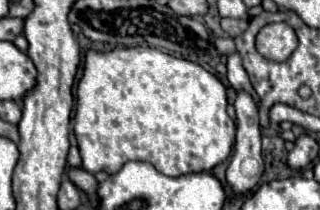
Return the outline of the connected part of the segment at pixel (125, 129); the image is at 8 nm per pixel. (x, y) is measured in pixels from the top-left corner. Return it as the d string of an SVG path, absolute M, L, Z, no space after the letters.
M118 47L110 53L96 53L96 51L88 51L86 53L86 63L84 63L84 75L78 83L78 93L76 93L76 115L74 115L74 135L78 139L78 149L82 155L82 165L88 173L98 173L98 171L106 171L106 173L118 173L122 169L124 163L128 161L148 161L152 163L160 173L170 175L170 177L180 177L186 173L206 173L212 171L216 165L224 163L232 151L234 145L234 121L228 117L226 113L226 87L220 83L220 79L216 79L212 73L208 73L204 67L200 67L198 63L192 63L188 59L178 59L174 55L162 53L154 47Z

